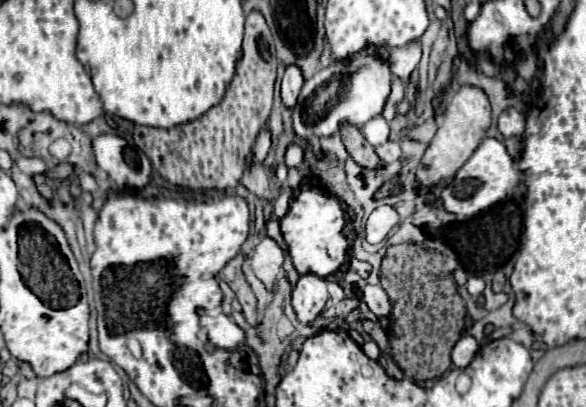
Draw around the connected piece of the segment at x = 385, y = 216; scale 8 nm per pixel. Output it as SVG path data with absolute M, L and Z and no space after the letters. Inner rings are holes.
M382 205L382 207L374 209L374 213L366 221L366 239L368 239L368 243L382 243L398 223L400 223L400 217L394 211L394 207Z

